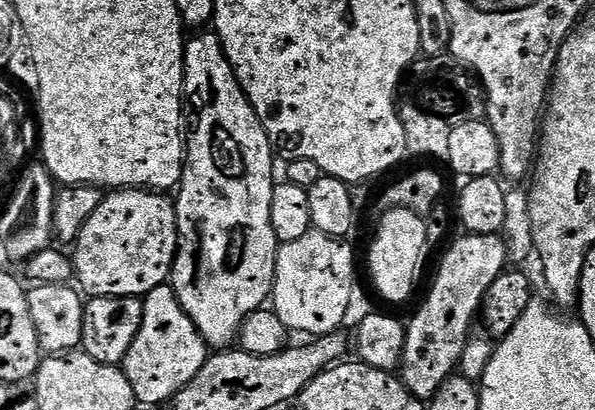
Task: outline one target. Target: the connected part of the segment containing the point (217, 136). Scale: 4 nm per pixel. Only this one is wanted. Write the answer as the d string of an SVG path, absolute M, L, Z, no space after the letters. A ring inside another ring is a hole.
M198 32L195 38L191 37L186 43L186 84L184 87L188 106L194 109L194 131L189 131L188 141L185 143L186 160L182 168L182 181L177 187L176 205L178 208L178 255L174 257L174 268L170 271L169 281L174 287L176 296L184 308L184 312L192 320L202 341L210 348L230 348L239 341L242 325L250 314L255 314L271 301L274 293L274 277L276 276L276 260L278 259L279 241L272 228L272 192L276 185L274 178L274 157L276 151L266 130L260 124L248 96L243 92L232 64L226 59L226 53L218 35L213 32Z

